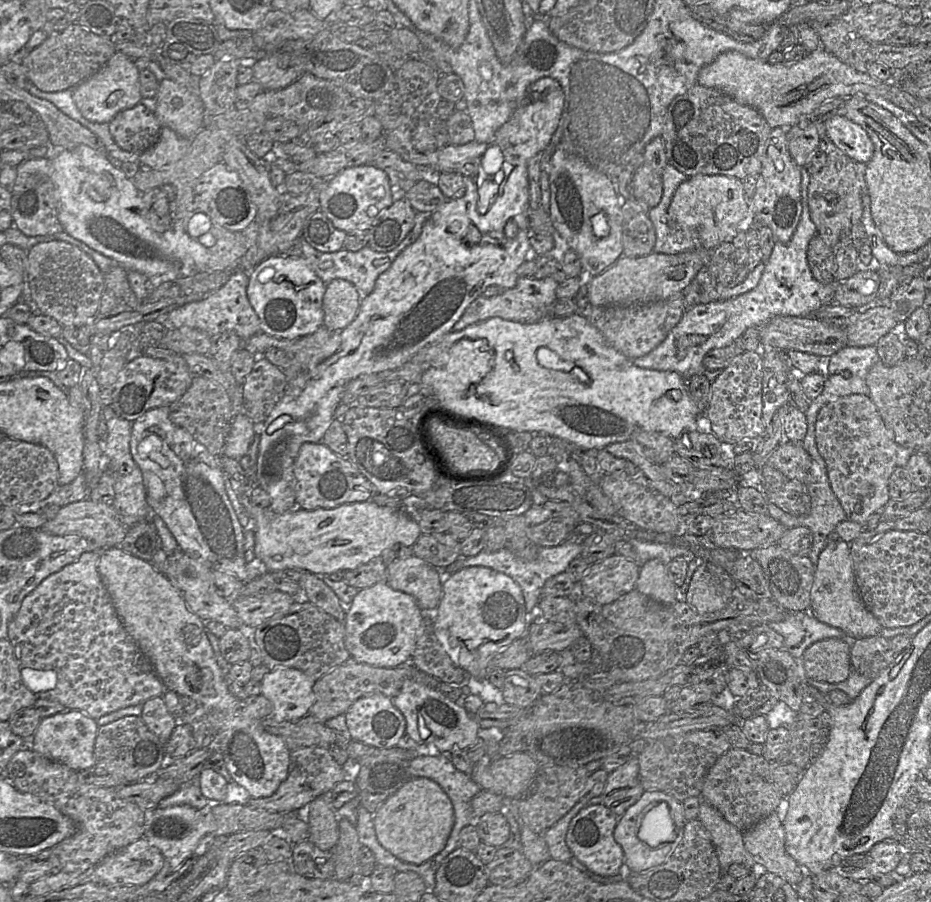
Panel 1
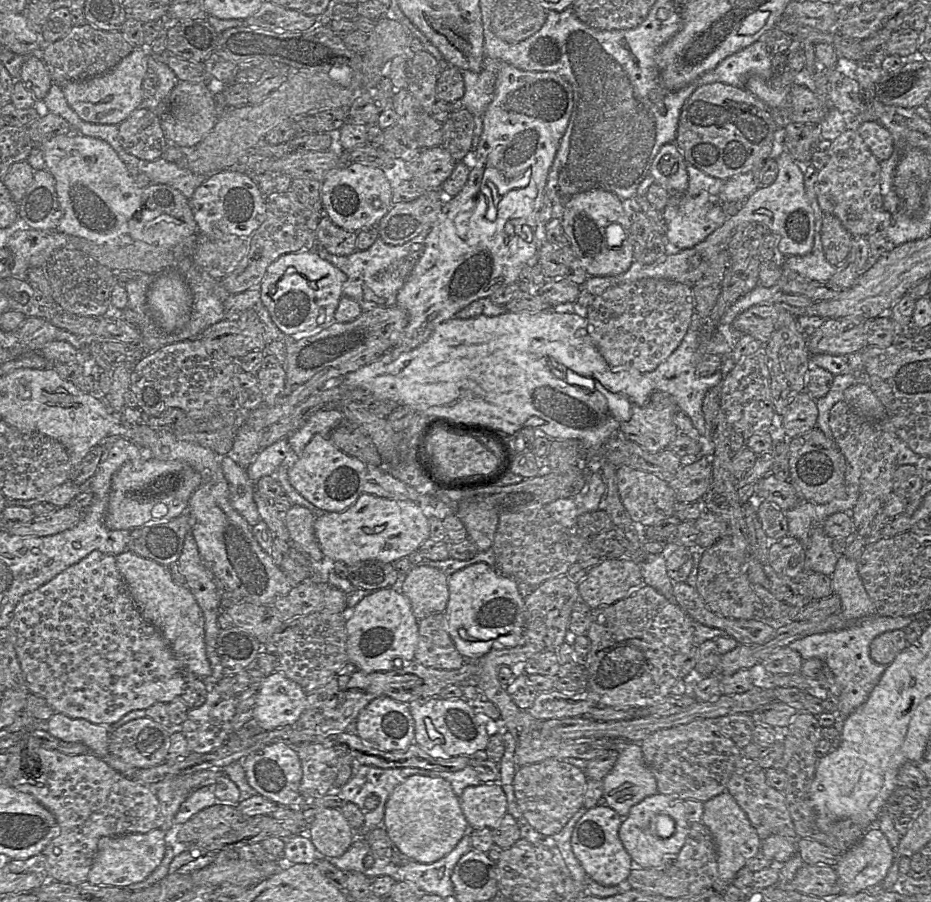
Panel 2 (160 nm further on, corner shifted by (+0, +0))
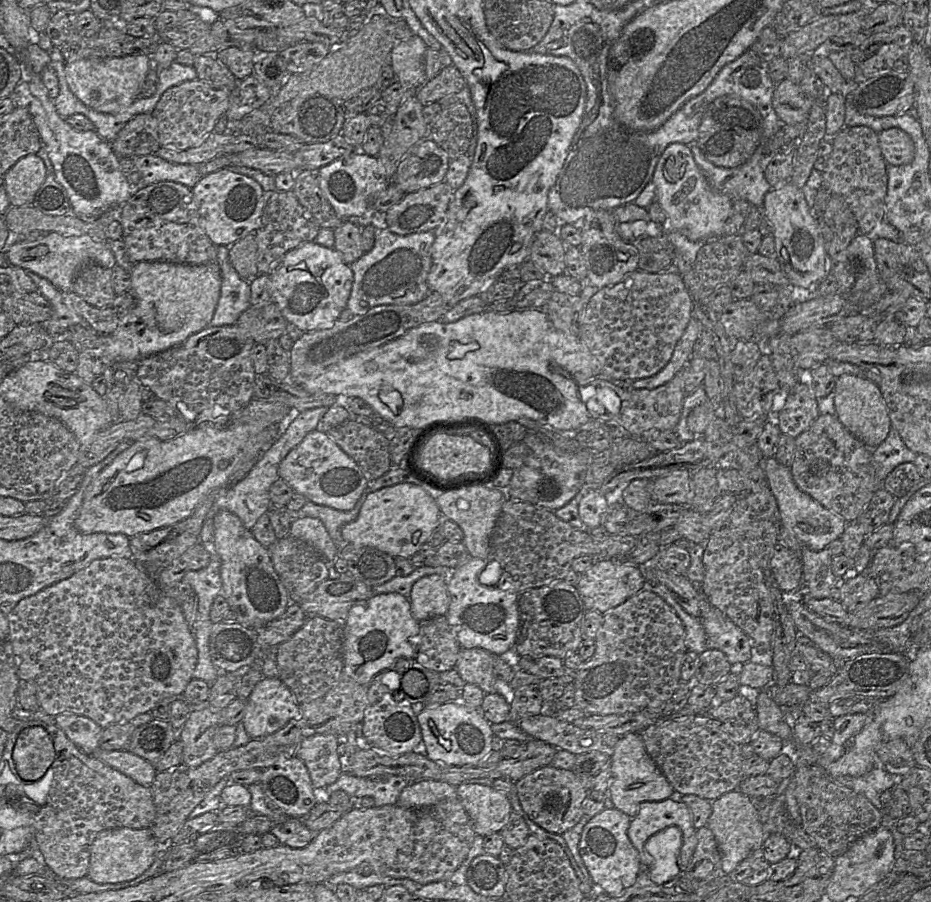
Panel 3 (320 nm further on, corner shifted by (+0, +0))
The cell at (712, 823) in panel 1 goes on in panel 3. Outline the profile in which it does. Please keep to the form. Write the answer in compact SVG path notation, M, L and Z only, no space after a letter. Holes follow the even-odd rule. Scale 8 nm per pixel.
M738 789L730 791L712 802L712 813L706 827L712 831L716 839L723 874L731 873L753 851L762 848L767 835L759 820L754 800Z

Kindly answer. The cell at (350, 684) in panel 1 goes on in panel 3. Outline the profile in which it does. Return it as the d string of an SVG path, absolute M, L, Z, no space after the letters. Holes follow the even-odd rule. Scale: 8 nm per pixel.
M399 658L391 666L391 669L381 672L366 685L358 684L343 676L325 695L307 703L301 703L300 715L271 735L251 739L245 745L219 751L213 758L197 767L190 767L182 763L174 769L157 772L150 786L155 805L155 817L150 829L158 845L170 844L189 819L194 808L225 776L230 776L231 773L240 770L264 769L273 765L279 757L295 756L302 741L312 735L334 734L338 736L347 734L351 729L356 730L356 724L363 721L366 709L375 704L386 693L391 694L397 704L411 706L417 716L425 708L424 702L439 684L438 672L425 668L414 659ZM410 669L421 671L427 679L427 691L421 697L412 698L402 689L402 677Z

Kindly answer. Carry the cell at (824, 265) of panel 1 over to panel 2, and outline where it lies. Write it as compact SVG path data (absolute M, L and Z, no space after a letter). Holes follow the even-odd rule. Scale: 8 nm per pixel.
M823 214L821 244L826 260L834 267L840 266L851 248L851 234L834 215Z

